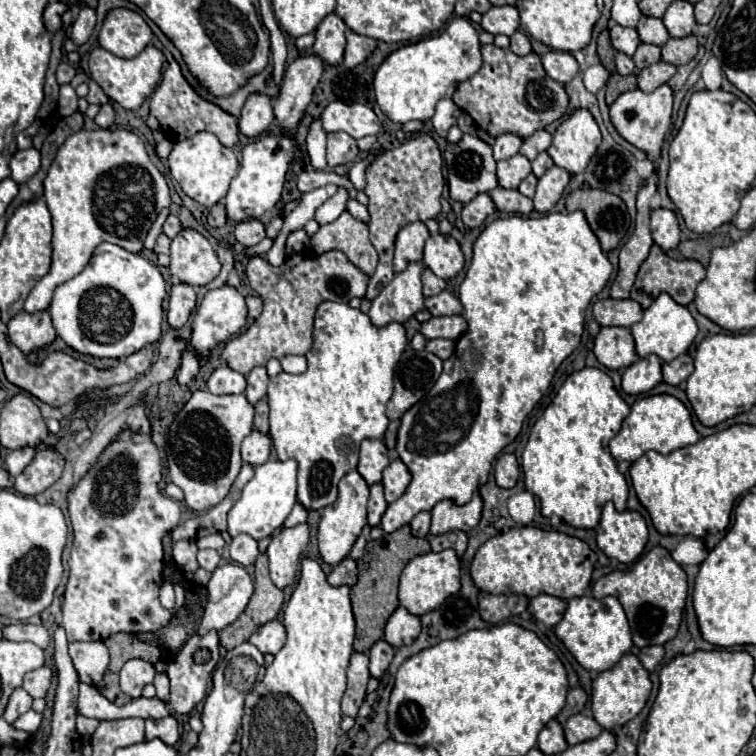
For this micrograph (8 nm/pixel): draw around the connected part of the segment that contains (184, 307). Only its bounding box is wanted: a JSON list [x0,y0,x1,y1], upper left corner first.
[167,284,195,328]

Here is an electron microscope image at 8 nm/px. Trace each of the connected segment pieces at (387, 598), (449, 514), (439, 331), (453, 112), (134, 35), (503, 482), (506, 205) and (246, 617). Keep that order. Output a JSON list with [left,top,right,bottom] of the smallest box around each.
[[351,524,431,652],[431,492,483,534],[421,316,465,340],[431,98,461,136],[99,8,153,58],[495,454,519,488],[489,188,533,214],[219,554,283,650]]

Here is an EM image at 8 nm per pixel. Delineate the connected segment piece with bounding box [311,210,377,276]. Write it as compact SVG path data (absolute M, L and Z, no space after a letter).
M347 210L335 222L319 228L319 232L311 238L311 248L315 254L337 248L369 276L375 272L377 266L377 250L369 242L367 224L353 218Z

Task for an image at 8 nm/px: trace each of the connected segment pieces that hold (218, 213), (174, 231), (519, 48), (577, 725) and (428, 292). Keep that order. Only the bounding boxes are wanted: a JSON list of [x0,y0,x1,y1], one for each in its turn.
[[207,202,227,226],[163,214,181,238],[511,32,531,56],[563,714,603,746],[423,268,445,296]]

